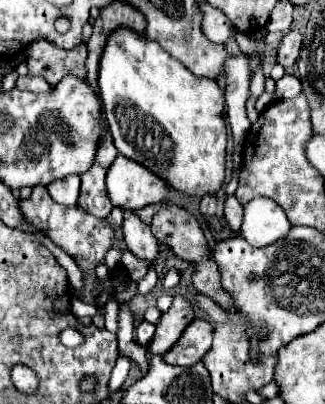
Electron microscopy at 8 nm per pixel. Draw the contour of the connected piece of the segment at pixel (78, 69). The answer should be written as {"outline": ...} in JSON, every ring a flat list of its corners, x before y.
{"outline":[[33,42,27,52,29,74,43,76,51,86,57,86,59,80,67,74,85,78,85,58,88,56,85,44,75,46,73,50,61,50,57,46,53,48,53,44,49,42]]}

